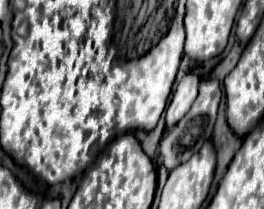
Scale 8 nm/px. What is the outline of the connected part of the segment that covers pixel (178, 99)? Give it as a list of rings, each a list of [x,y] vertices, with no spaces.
[[[185,73],[183,79],[177,83],[175,87],[175,93],[171,97],[171,103],[165,111],[165,121],[167,121],[167,127],[173,127],[187,111],[189,107],[193,105],[195,97],[197,97],[197,87],[199,87],[199,77],[195,73]]]

